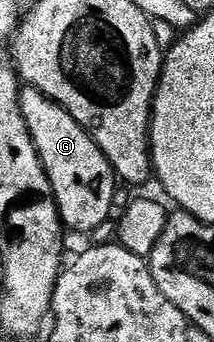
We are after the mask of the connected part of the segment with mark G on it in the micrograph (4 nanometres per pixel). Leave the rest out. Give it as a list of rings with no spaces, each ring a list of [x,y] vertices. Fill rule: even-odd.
[[[24,85],[21,89],[21,112],[25,116],[25,124],[29,124],[41,164],[49,176],[64,227],[68,231],[90,232],[108,222],[112,217],[111,209],[115,206],[115,169],[101,148],[97,148],[89,132],[81,128],[81,124],[77,124],[77,120],[61,108],[61,104],[32,86]]]

